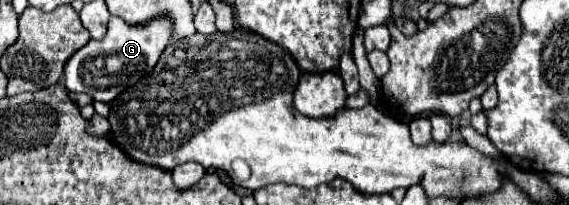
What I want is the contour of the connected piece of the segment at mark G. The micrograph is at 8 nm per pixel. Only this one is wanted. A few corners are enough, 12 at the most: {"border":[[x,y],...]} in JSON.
{"border":[[112,17],[64,67],[64,85],[108,103],[148,75],[170,21]]}

